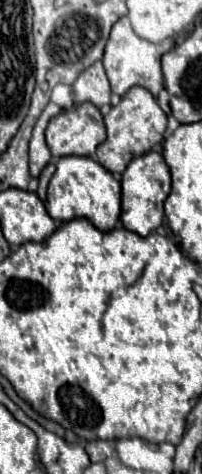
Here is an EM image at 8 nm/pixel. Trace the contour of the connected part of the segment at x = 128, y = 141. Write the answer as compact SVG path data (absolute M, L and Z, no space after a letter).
M131 87L127 95L121 97L121 103L111 107L111 111L105 115L105 129L107 139L97 147L97 161L111 173L125 171L127 163L153 149L153 145L161 143L167 131L167 115L157 105L157 99L143 87Z

